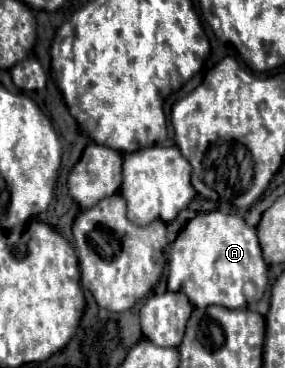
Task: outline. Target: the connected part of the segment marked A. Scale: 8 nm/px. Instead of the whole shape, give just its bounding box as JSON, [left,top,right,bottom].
[166,210,268,308]

